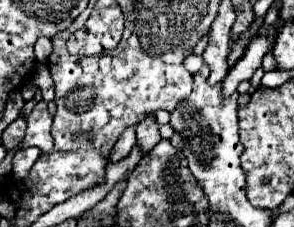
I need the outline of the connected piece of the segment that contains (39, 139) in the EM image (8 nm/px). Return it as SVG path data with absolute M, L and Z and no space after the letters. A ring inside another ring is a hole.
M39 101L31 115L27 117L27 133L23 137L23 141L19 143L19 147L37 147L43 153L51 153L53 151L53 137L49 133L51 129L51 121L53 117L47 111L47 103Z

